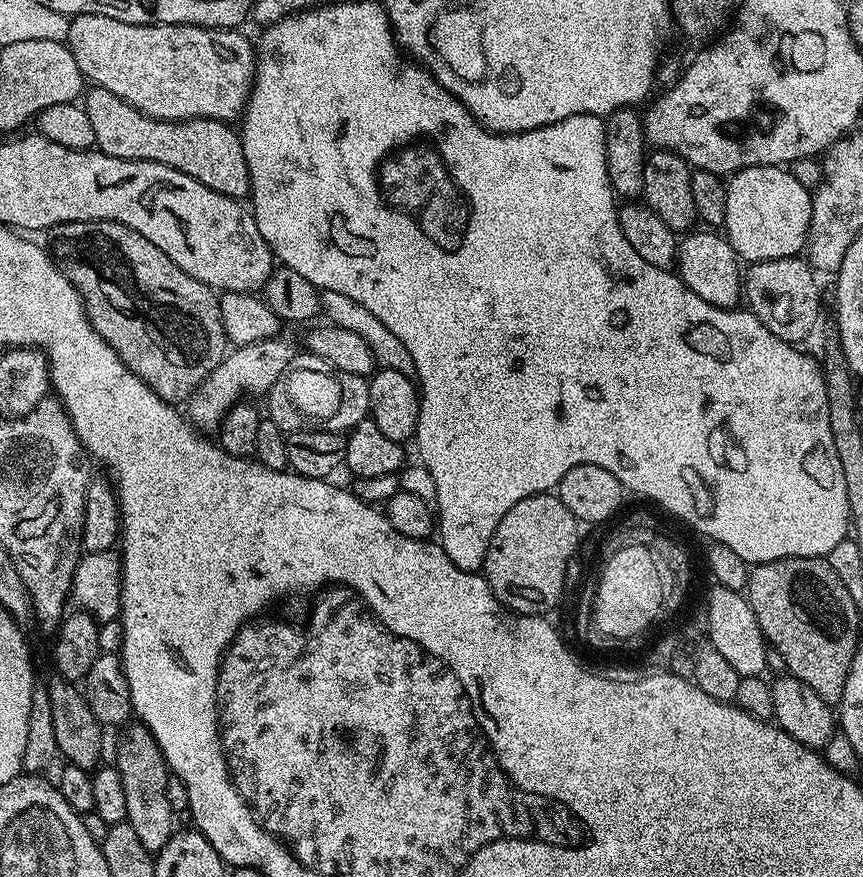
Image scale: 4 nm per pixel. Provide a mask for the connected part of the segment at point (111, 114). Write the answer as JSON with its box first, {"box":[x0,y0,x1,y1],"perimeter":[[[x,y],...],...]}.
{"box":[82,86,252,201],"perimeter":[[[95,86],[87,89],[82,107],[94,128],[95,147],[101,152],[123,160],[149,160],[182,170],[190,178],[243,201],[252,191],[250,170],[242,150],[239,131],[222,120],[156,120],[139,112],[130,102],[110,94],[110,90]]]}

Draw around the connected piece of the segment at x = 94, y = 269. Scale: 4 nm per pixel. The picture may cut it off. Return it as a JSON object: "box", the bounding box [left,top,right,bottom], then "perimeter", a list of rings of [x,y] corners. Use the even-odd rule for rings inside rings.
{"box":[51,220,226,404],"perimeter":[[[101,220],[70,222],[69,224],[61,224],[59,228],[55,229],[53,236],[56,237],[52,240],[53,249],[51,248],[51,251],[64,275],[78,290],[88,320],[94,326],[97,334],[115,350],[118,358],[122,358],[124,365],[132,373],[143,378],[144,382],[164,401],[175,404],[187,401],[205,377],[223,362],[226,355],[226,347],[224,348],[226,337],[222,326],[222,314],[220,313],[220,296],[210,286],[198,282],[198,278],[190,278],[190,274],[186,274],[186,270],[178,270],[178,266],[174,266],[174,262],[170,262],[170,258],[166,258],[166,254],[162,254],[162,250],[158,250],[158,246],[154,246],[154,242],[150,242],[150,238],[142,238],[142,234],[138,234],[138,230],[130,230],[130,226],[122,226],[118,222],[102,222]]]}

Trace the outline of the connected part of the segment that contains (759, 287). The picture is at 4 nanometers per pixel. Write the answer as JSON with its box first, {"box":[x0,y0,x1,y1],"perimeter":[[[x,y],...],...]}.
{"box":[742,256,821,345],"perimeter":[[[800,256],[757,260],[747,265],[742,276],[742,292],[750,311],[760,319],[762,326],[770,330],[786,344],[799,345],[816,324],[821,323],[820,288],[816,285],[817,273],[807,259]]]}

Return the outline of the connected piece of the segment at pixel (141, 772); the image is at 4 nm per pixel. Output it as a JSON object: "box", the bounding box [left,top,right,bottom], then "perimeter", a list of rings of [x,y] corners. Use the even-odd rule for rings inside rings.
{"box":[114,723,174,854],"perimeter":[[[129,723],[121,732],[124,733],[116,740],[114,767],[121,776],[126,794],[126,823],[134,826],[134,834],[138,834],[142,846],[155,854],[162,850],[162,846],[166,846],[166,842],[170,842],[174,831],[174,813],[170,802],[166,802],[166,782],[170,775],[168,763],[164,760],[158,742],[154,742],[150,730],[143,724]]]}

